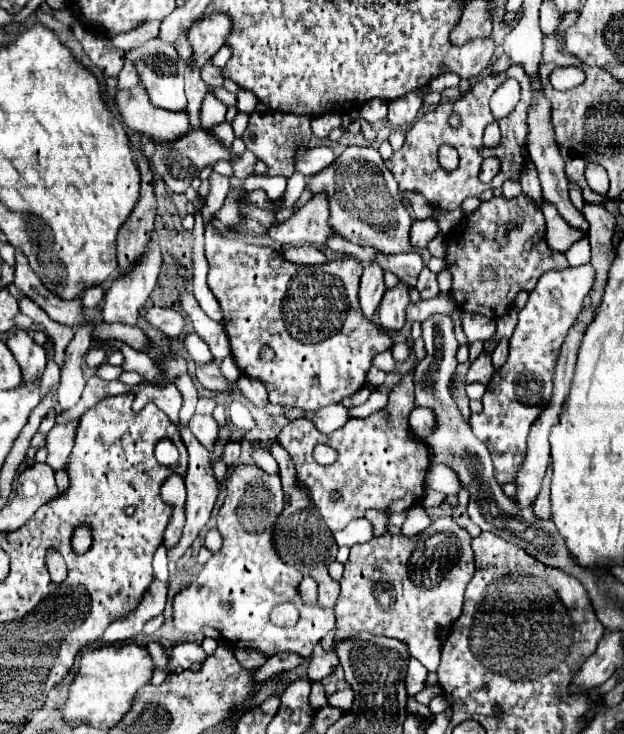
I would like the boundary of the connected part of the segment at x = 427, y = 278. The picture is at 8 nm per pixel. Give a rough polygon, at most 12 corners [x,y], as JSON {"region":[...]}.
{"region":[[428,267],[420,271],[416,289],[422,299],[440,293],[438,281]]}

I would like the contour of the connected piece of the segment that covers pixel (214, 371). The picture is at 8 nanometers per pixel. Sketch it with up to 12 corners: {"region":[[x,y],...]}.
{"region":[[216,361],[196,363],[202,387],[224,393],[234,387],[222,377]]}

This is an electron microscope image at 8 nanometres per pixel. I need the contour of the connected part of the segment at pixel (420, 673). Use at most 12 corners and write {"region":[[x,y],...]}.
{"region":[[410,657],[406,689],[410,699],[426,687],[426,667]]}

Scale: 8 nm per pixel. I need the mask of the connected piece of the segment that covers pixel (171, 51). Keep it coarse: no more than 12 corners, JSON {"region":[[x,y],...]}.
{"region":[[154,37],[124,53],[150,103],[186,109],[184,65]]}

